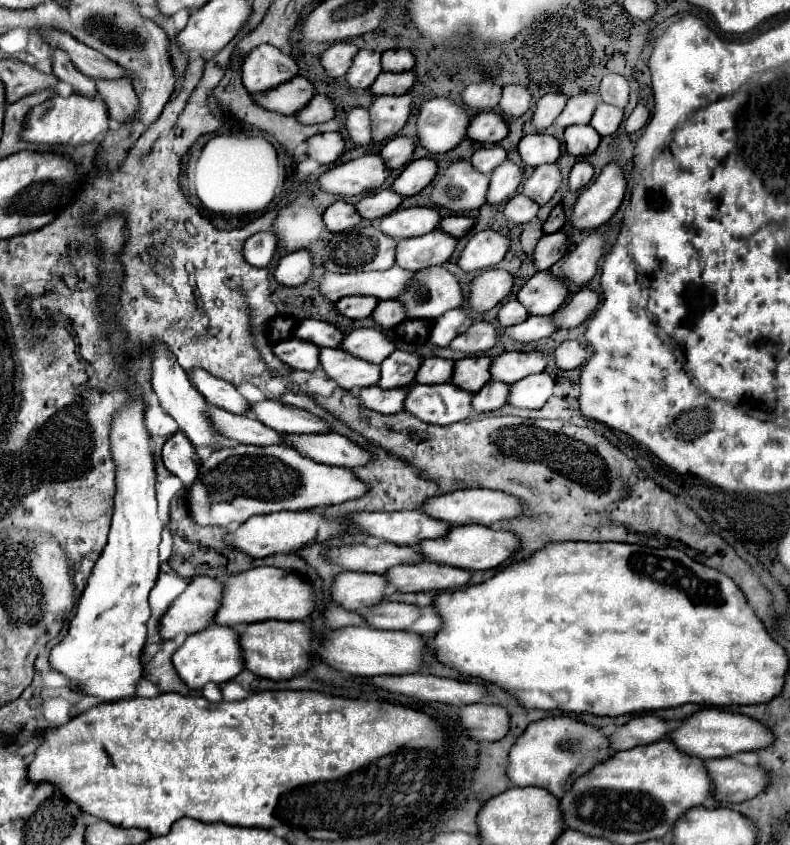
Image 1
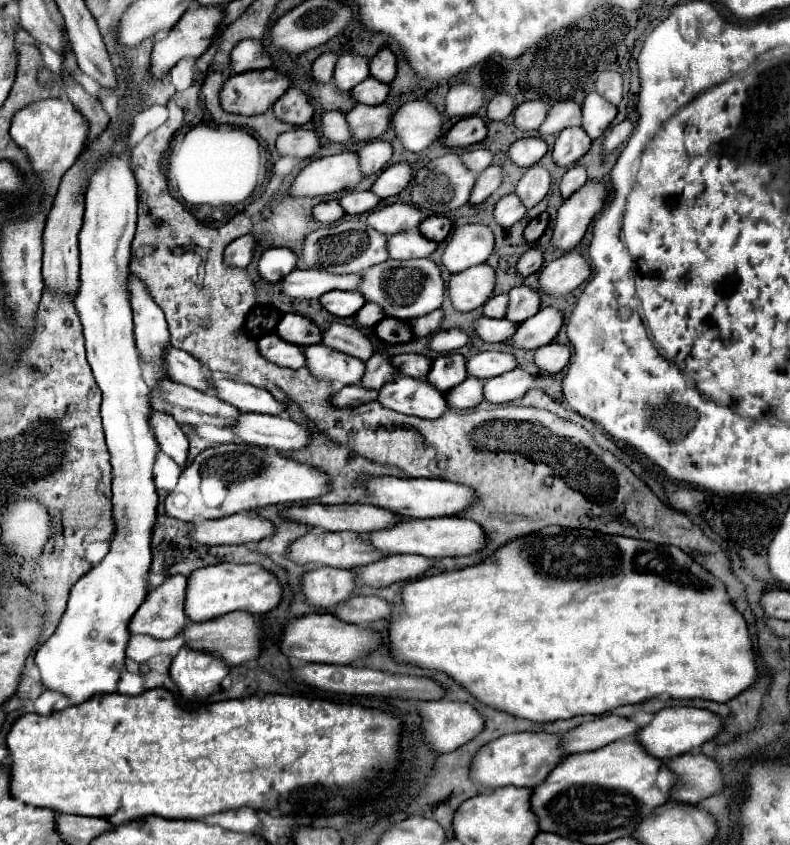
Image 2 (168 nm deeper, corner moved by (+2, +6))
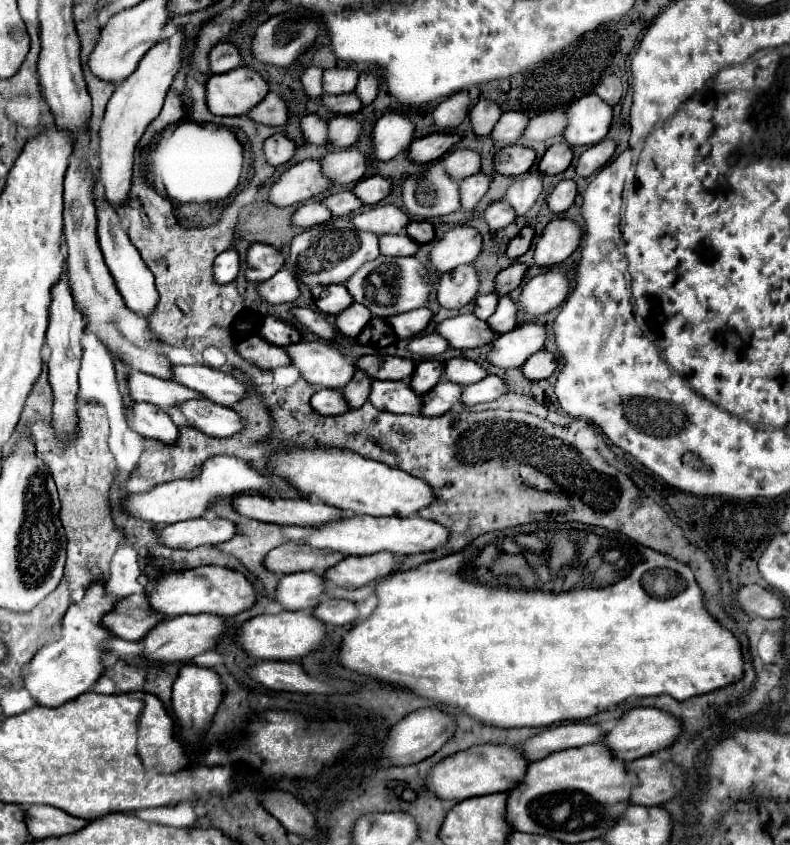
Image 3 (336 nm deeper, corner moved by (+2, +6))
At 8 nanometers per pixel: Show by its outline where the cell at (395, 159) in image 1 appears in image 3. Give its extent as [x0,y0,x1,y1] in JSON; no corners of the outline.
[320,149,366,185]

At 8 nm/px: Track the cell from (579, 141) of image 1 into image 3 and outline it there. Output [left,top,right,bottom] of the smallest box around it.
[538,143,572,175]

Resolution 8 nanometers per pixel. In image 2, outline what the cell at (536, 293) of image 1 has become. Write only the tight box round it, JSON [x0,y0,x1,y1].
[506,285,542,323]

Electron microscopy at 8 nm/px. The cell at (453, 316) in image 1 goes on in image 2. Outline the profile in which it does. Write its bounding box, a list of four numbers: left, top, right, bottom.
[410,309,444,337]

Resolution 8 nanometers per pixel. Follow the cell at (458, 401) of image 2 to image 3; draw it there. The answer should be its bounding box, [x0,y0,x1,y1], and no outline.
[424,379,462,417]

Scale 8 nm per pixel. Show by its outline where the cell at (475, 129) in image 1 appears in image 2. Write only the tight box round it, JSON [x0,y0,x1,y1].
[444,115,488,147]

